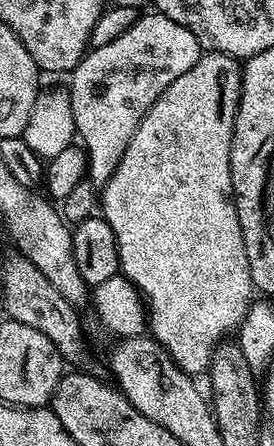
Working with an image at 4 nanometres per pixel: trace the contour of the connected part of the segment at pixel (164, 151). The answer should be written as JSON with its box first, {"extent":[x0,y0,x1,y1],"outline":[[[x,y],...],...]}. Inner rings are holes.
{"extent":[102,53,254,376],"outline":[[[201,53],[200,59],[188,72],[174,80],[156,100],[152,107],[142,116],[134,136],[130,137],[129,147],[122,156],[121,163],[114,169],[109,182],[102,191],[102,216],[110,224],[116,237],[120,273],[136,285],[141,298],[146,303],[146,326],[151,337],[155,338],[164,351],[170,355],[174,364],[193,376],[202,375],[209,369],[212,356],[233,332],[239,330],[248,307],[254,301],[254,287],[250,276],[250,264],[246,260],[246,248],[236,215],[236,203],[232,197],[232,173],[230,172],[230,152],[232,151],[232,133],[236,109],[240,103],[240,76],[242,66],[237,59],[228,54]]]}

